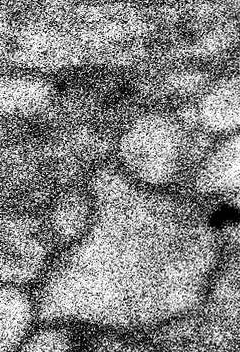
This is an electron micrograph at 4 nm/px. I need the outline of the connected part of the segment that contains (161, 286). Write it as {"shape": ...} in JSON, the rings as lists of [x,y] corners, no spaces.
{"shape":[[[99,167],[93,173],[92,179],[88,184],[88,195],[94,206],[94,217],[90,223],[90,229],[86,237],[75,244],[73,248],[63,251],[51,263],[44,279],[41,281],[40,289],[42,293],[36,296],[36,316],[42,322],[69,322],[71,325],[87,324],[90,330],[105,330],[111,333],[123,334],[142,334],[147,330],[160,327],[166,322],[181,320],[197,313],[206,296],[206,290],[215,279],[214,267],[220,264],[220,240],[216,235],[214,237],[214,228],[206,220],[201,220],[190,208],[185,208],[178,200],[166,196],[170,194],[159,194],[154,190],[147,190],[134,183],[125,172],[117,167],[104,168]]]}

